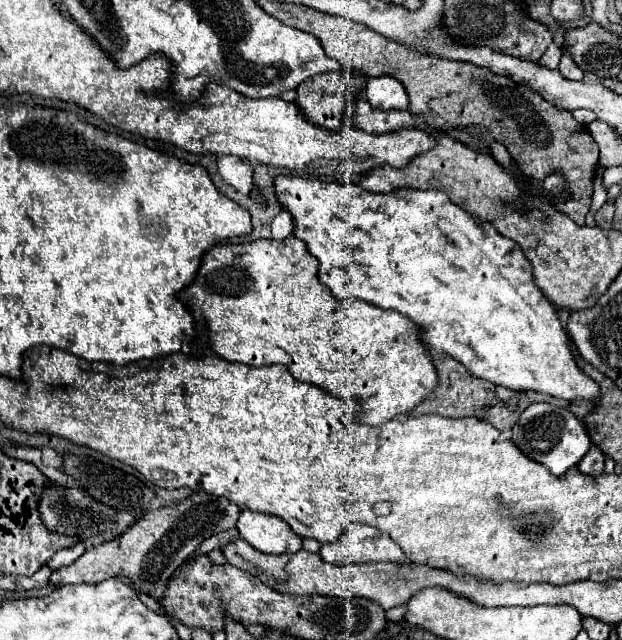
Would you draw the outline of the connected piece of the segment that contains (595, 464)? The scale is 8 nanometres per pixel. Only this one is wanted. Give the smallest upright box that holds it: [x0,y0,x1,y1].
[578,445,604,475]

